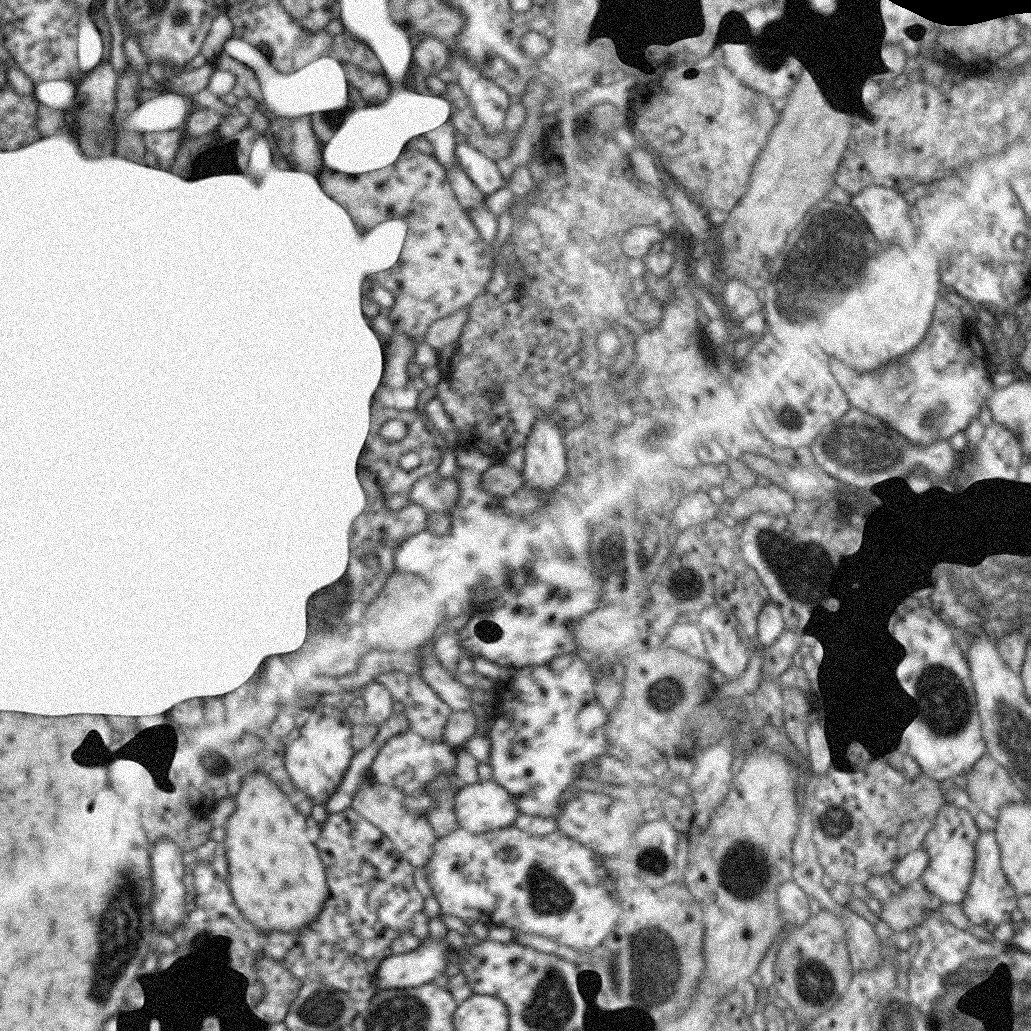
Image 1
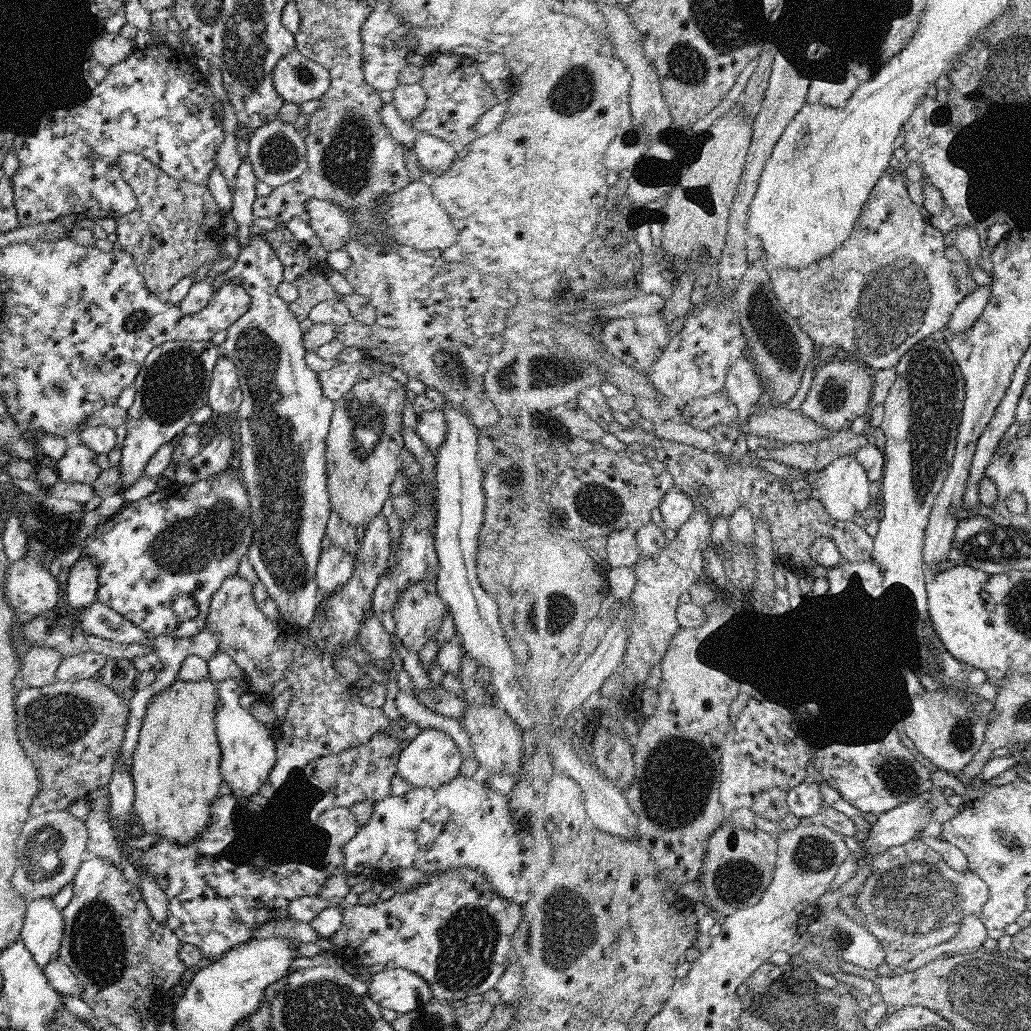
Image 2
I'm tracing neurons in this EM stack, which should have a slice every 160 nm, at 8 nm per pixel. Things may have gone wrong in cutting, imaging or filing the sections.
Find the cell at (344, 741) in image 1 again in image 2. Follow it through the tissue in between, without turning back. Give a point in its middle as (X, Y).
(247, 749)

